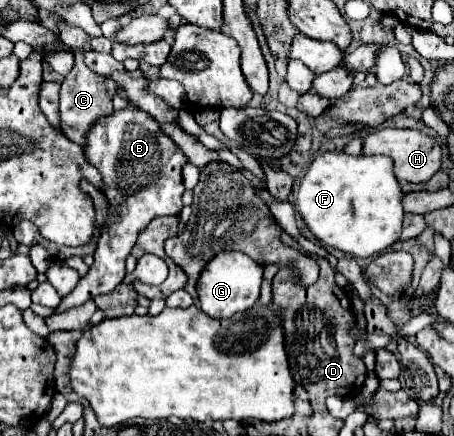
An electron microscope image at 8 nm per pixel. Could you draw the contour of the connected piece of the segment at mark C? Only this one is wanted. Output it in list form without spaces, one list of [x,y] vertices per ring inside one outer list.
[[[82,47],[82,49],[74,49],[74,57],[76,57],[76,65],[74,69],[68,73],[68,77],[62,81],[60,87],[60,117],[62,117],[62,131],[64,135],[78,143],[80,147],[86,147],[86,133],[98,123],[100,117],[108,117],[110,113],[114,113],[112,109],[112,99],[104,93],[102,81],[104,77],[98,73],[92,73],[84,61],[82,61],[82,53],[88,51],[90,47]]]

